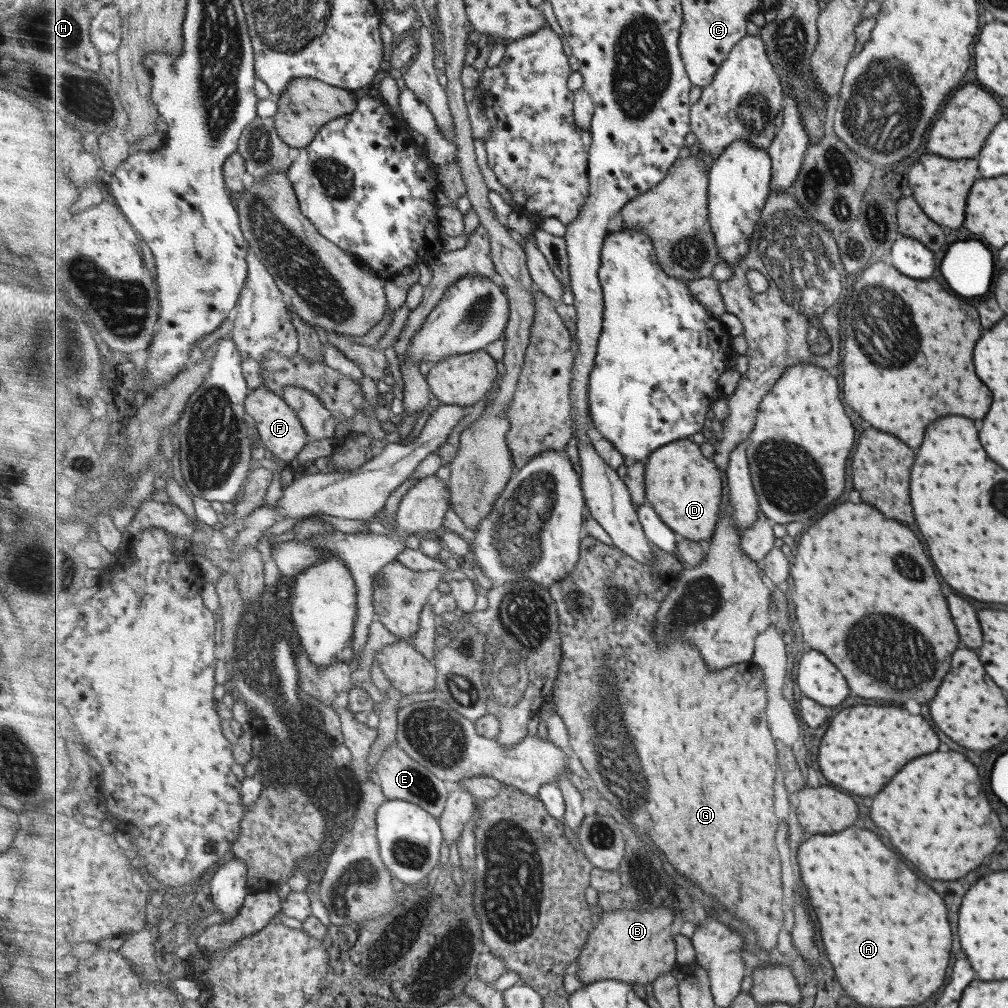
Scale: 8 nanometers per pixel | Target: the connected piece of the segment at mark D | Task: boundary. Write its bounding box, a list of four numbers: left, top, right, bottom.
[646,438,725,542]

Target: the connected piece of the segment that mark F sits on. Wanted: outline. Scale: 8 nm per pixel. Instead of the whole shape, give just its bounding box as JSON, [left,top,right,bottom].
[246,384,311,462]

